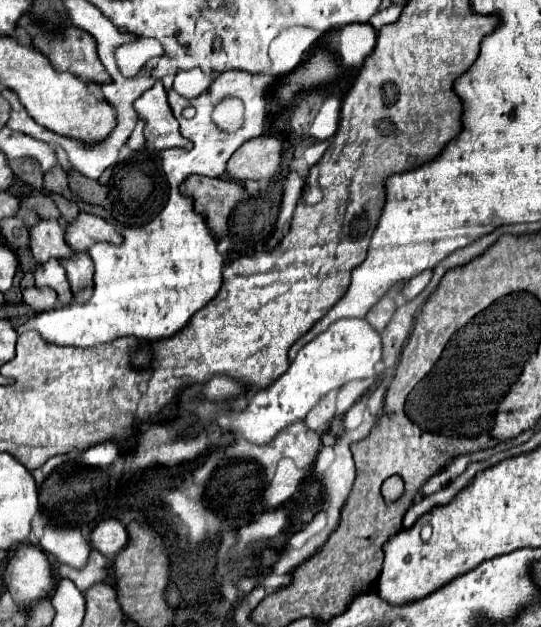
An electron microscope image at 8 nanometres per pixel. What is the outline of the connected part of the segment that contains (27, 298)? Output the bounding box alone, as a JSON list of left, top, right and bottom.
[24,288,56,312]

